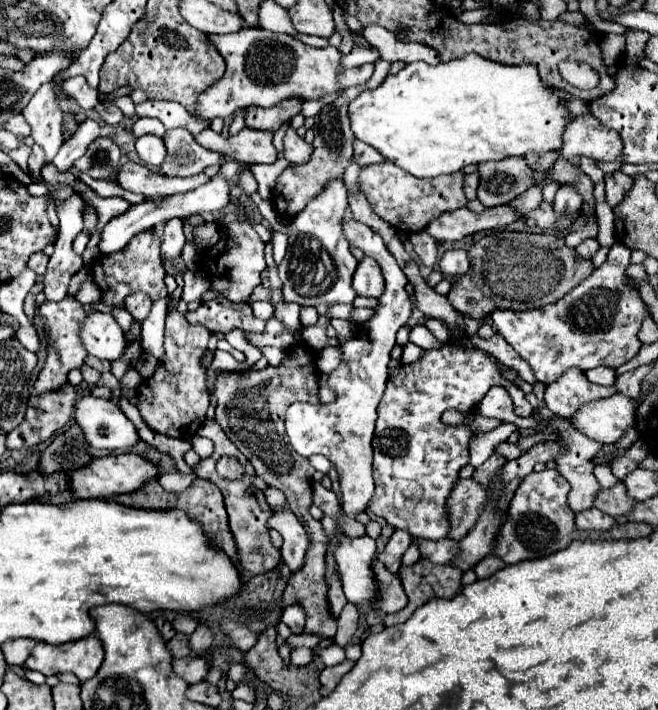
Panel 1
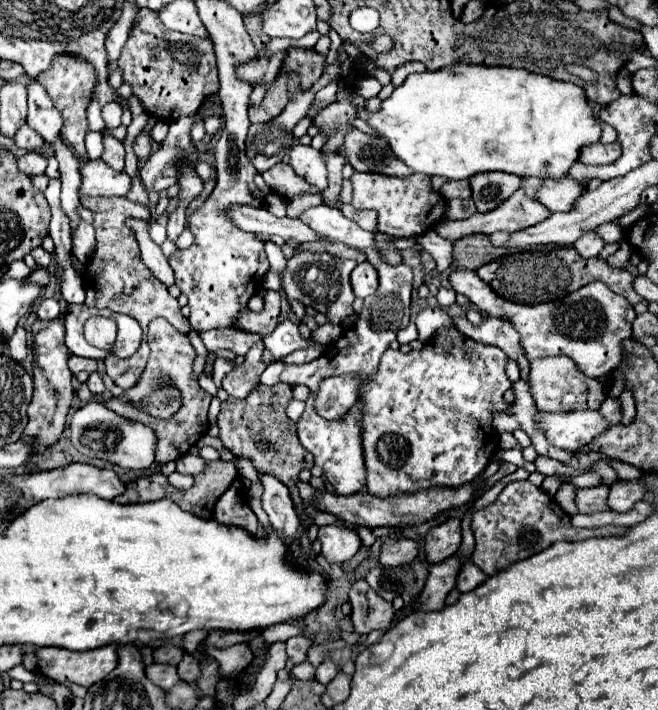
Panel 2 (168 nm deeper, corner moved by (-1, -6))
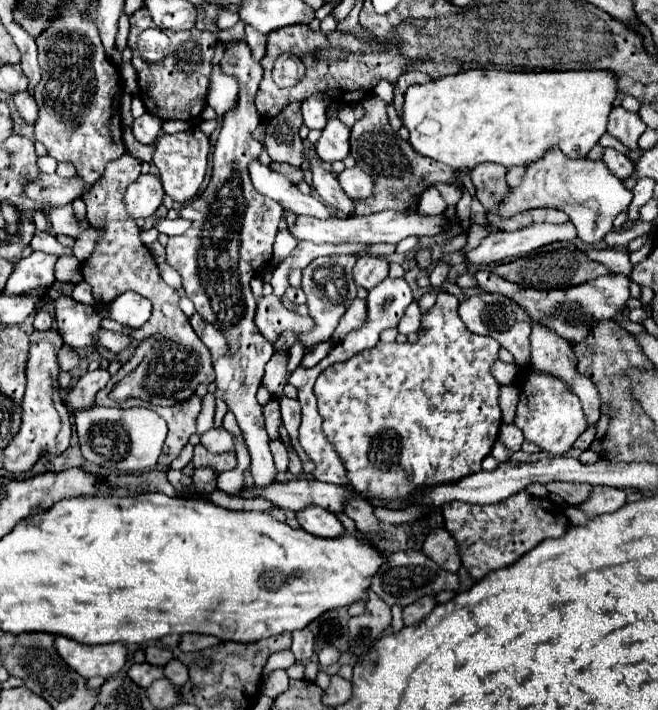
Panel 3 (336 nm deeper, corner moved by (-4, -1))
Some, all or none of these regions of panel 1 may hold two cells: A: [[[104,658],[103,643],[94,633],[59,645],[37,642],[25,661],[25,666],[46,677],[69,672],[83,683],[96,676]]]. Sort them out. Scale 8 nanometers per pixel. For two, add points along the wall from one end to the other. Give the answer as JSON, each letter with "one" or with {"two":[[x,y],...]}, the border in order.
{"A":"one"}

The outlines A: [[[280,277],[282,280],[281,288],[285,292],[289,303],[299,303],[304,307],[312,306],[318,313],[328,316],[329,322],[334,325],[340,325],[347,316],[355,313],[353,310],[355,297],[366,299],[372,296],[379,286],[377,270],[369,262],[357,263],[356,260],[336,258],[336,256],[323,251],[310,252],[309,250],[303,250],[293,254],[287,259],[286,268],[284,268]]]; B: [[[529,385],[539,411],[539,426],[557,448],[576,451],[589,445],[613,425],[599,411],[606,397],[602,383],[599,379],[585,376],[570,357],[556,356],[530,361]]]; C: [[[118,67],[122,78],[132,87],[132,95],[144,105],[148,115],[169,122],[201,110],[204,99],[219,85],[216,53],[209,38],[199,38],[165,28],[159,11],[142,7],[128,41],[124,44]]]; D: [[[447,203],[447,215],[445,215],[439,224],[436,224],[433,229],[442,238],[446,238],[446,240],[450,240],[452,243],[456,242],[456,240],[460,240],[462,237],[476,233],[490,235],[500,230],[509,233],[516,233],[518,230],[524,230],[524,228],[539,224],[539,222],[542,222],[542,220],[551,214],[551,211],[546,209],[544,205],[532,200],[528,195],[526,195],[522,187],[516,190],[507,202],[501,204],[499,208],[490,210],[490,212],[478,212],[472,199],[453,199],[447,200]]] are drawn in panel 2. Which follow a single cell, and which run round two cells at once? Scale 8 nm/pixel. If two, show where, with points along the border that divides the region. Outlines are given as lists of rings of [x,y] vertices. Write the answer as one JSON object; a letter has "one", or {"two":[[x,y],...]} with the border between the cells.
{"A":{"two":[[357,263],[349,276],[351,290],[355,296]]},"B":{"two":[[598,410],[584,408],[561,412],[539,411]]},"C":"one","D":{"two":[[477,213],[473,213],[464,219],[443,219]]}}

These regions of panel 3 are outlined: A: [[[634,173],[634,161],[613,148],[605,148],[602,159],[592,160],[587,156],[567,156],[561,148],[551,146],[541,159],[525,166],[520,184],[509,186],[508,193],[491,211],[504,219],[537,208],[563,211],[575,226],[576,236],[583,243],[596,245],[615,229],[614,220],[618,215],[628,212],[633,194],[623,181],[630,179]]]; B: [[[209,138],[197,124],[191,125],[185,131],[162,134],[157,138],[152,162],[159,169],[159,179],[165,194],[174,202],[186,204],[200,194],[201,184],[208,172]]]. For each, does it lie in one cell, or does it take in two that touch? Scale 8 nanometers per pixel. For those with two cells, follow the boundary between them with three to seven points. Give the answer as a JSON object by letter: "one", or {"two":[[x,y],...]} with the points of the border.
{"A":{"two":[[602,159],[605,165],[622,181]]},"B":"one"}

